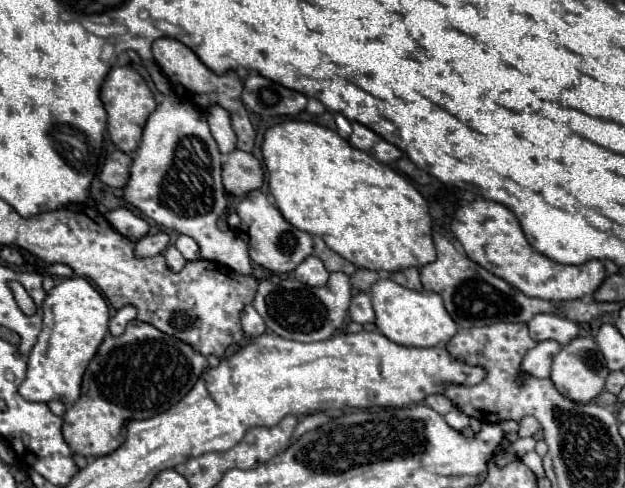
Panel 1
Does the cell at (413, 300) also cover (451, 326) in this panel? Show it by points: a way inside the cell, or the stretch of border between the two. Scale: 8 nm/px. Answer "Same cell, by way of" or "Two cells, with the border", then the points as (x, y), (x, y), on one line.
Same cell, by way of (424, 302)

